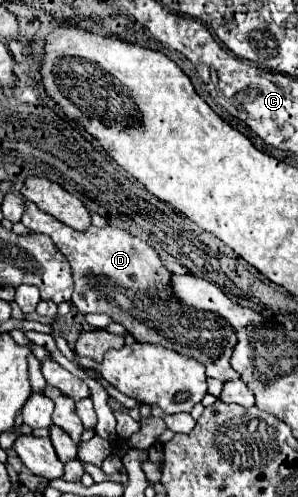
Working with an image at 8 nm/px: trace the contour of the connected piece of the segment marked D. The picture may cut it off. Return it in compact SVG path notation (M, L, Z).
M32 201L26 203L22 223L34 231L52 237L54 245L66 255L74 273L74 295L72 305L80 313L106 313L114 323L120 323L138 343L148 341L174 349L180 355L196 357L206 367L206 377L218 379L222 383L240 379L240 375L230 367L230 355L236 345L236 331L212 315L212 311L192 311L184 307L172 295L172 271L168 271L152 245L130 235L118 227L94 227L86 231L76 231L66 227L50 213L40 211Z

